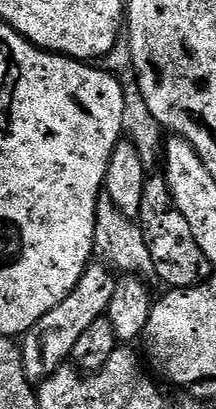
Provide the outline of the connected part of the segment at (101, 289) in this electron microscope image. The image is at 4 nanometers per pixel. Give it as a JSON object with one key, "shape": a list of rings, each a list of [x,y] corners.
{"shape":[[[92,262],[81,274],[77,286],[49,314],[45,314],[21,337],[24,370],[32,382],[42,382],[71,360],[73,345],[90,323],[104,319],[113,298],[116,277],[103,262]]]}

